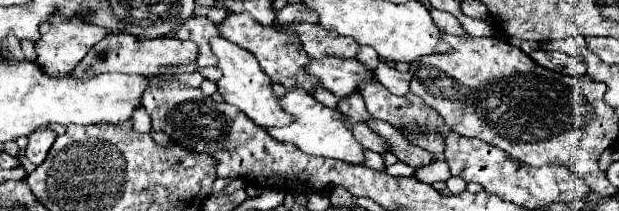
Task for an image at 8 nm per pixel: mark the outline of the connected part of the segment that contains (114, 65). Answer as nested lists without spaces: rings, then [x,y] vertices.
[[[109,33],[105,41],[93,45],[93,49],[83,57],[83,61],[71,73],[73,77],[89,77],[99,73],[137,73],[155,77],[159,73],[193,73],[199,47],[193,41],[181,41],[175,37],[157,37],[157,39],[139,39],[129,33]]]

